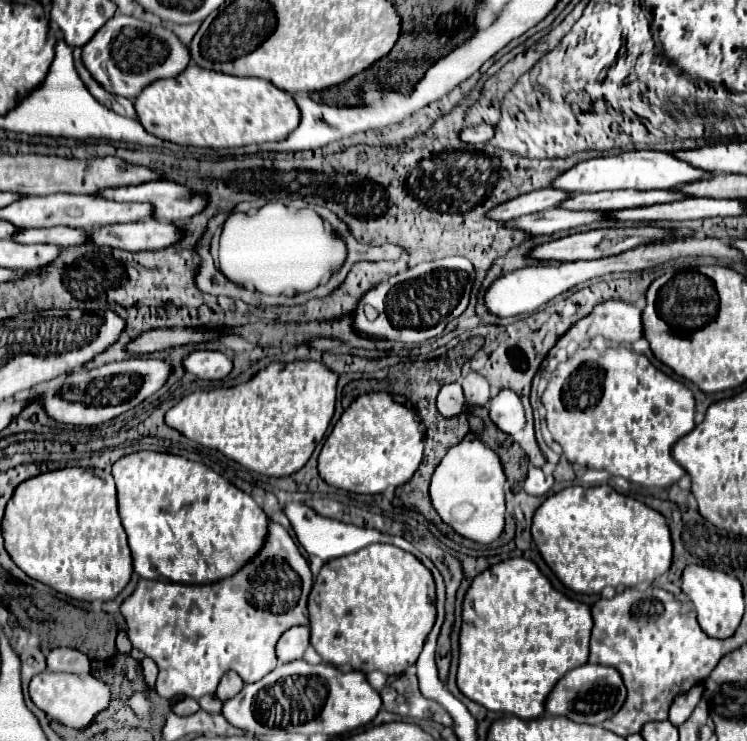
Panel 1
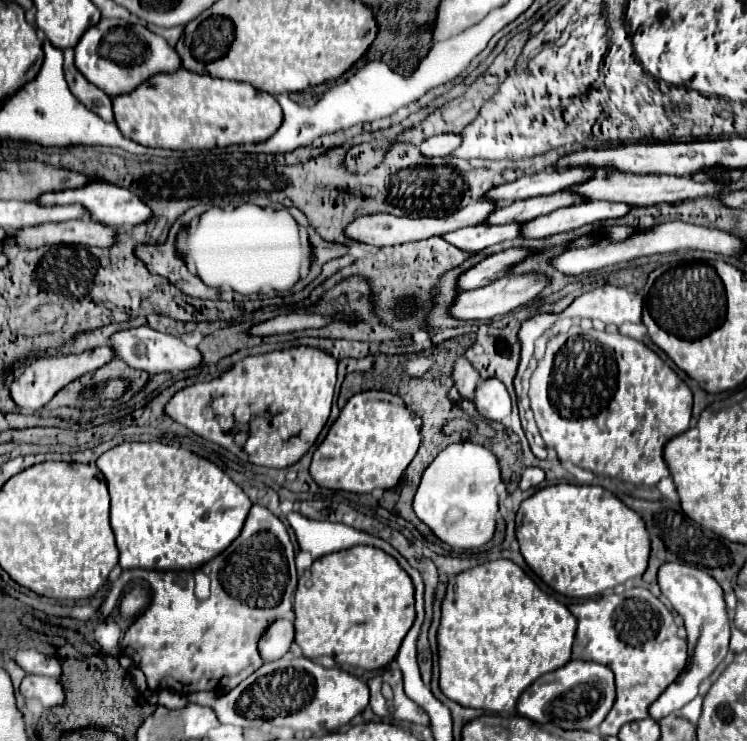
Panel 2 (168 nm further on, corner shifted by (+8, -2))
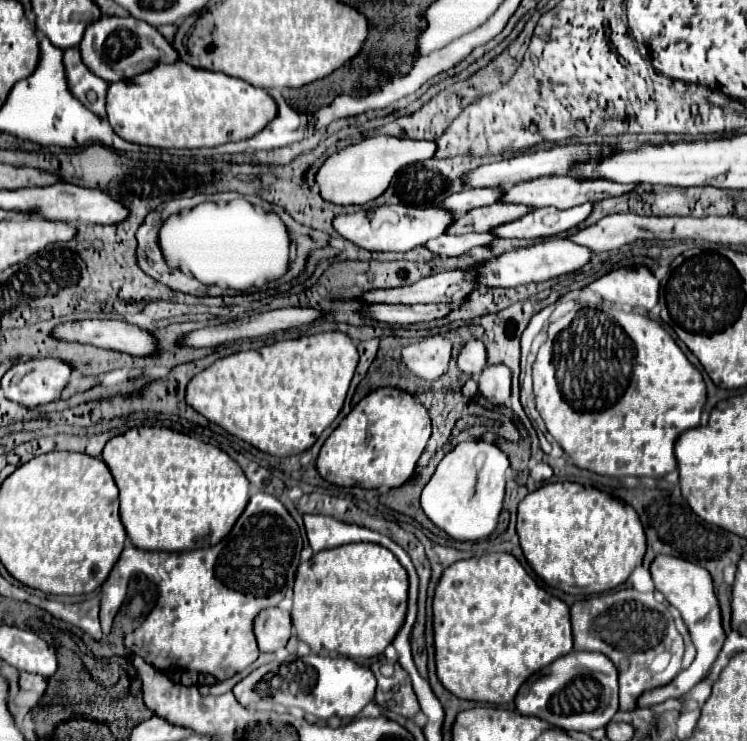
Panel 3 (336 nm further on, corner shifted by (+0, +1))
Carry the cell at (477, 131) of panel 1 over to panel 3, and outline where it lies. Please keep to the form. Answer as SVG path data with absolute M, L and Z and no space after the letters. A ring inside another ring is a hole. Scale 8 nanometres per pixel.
M389 135L371 137L361 143L349 145L339 153L331 155L319 169L317 183L319 183L321 197L337 205L363 205L379 197L387 189L395 171L399 171L409 163L431 159L435 151L437 151L437 143L433 141L425 141L425 139L413 141L413 139L399 139Z

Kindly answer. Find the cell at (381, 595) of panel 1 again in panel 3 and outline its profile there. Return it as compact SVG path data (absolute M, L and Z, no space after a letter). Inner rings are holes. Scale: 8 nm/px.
M349 543L319 551L311 561L301 563L293 591L293 627L313 653L379 657L405 623L409 579L397 557L383 545Z

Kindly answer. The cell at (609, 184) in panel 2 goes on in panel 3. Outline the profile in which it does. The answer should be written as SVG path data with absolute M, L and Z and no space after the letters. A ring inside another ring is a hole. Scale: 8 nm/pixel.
M565 175L565 177L539 177L539 179L533 179L533 181L527 181L527 183L521 183L521 185L515 185L511 187L505 197L501 201L505 203L523 203L523 205L531 205L531 207L547 207L547 205L553 205L557 209L571 209L571 207L577 207L577 205L583 205L587 201L601 201L599 195L627 195L635 189L637 185L623 185L623 183L617 183L617 181L609 181L609 179L579 179L579 177L571 177L571 175Z

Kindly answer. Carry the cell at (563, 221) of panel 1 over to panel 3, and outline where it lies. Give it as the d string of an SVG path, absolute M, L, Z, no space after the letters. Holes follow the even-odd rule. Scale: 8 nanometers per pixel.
M481 233L481 235L441 235L433 241L429 241L425 247L431 249L437 255L463 255L467 251L471 251L473 247L481 247L481 245L489 245L495 239L493 233Z

